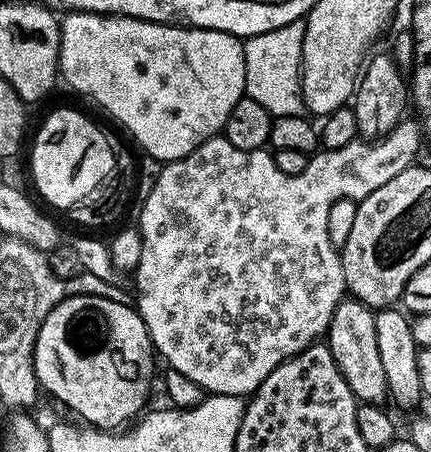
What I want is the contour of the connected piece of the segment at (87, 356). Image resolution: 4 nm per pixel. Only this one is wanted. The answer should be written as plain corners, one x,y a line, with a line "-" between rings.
82,293
57,303
45,315
35,340
40,390
48,389
61,404
84,417
79,419
99,431
118,430
144,412
155,361
151,336
138,309
97,295

